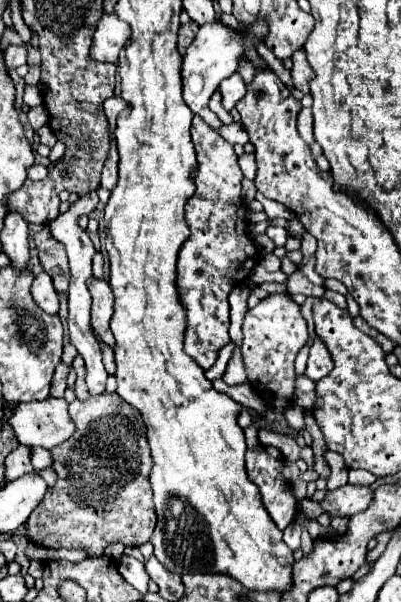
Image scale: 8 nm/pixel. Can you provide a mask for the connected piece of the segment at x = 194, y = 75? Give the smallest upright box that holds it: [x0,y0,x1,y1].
[182,23,266,127]

